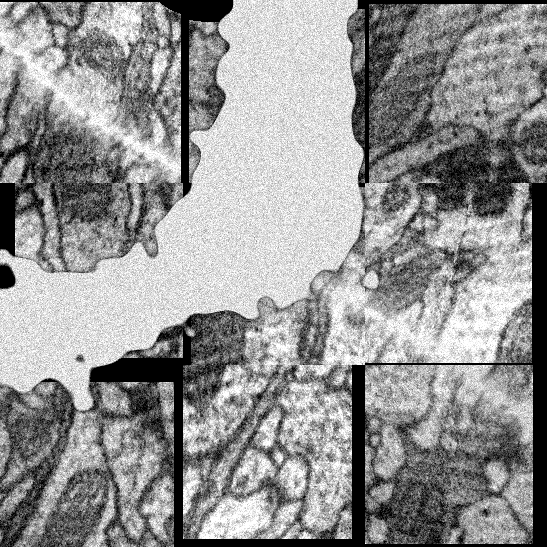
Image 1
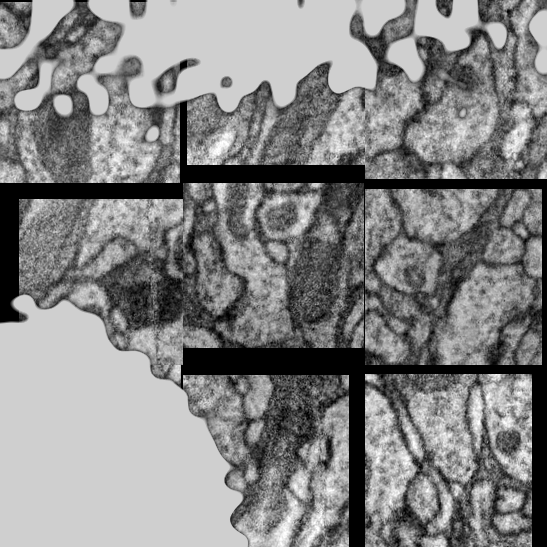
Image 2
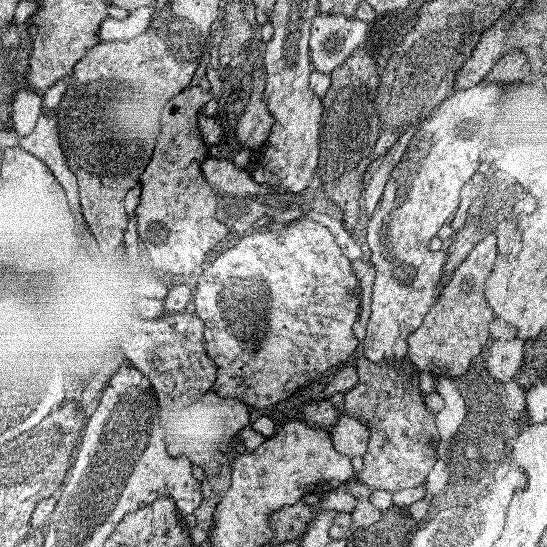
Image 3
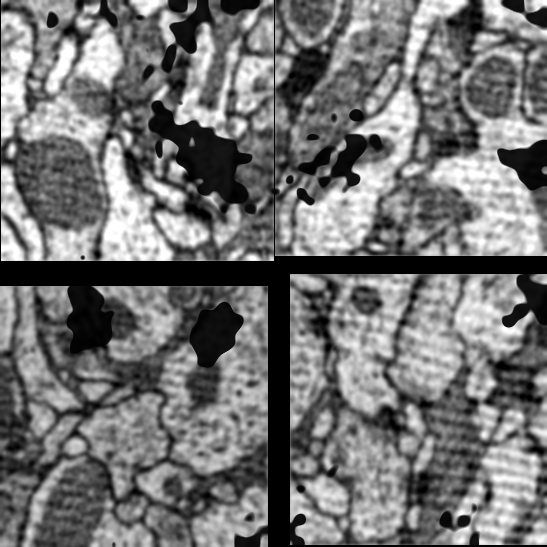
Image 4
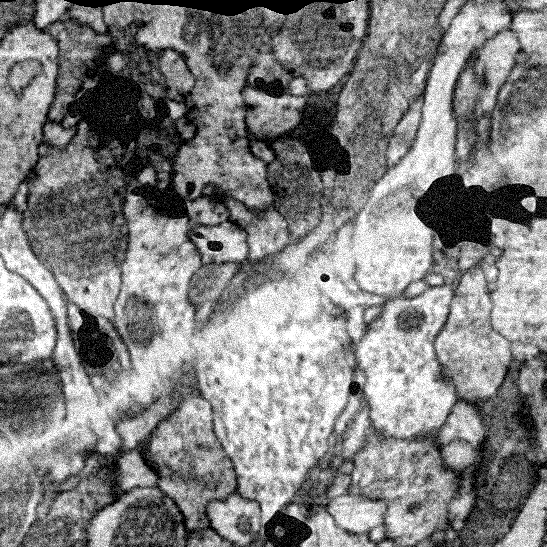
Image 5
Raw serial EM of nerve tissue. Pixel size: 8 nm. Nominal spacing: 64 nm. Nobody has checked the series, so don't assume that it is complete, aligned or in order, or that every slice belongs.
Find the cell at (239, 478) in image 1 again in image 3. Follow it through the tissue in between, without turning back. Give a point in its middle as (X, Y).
(322, 415)

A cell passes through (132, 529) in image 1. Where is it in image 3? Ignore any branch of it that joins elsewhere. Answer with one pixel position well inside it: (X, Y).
(170, 352)

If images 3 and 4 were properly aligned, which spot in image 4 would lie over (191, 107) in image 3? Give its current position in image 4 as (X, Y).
(119, 152)

